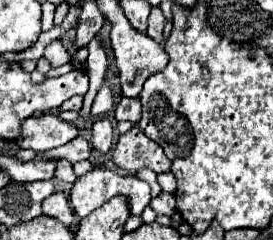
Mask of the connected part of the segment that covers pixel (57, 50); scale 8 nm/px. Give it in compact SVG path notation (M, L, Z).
M55 40L49 44L45 48L43 56L51 62L51 68L57 68L68 63L72 58L71 55L67 53L60 40Z

